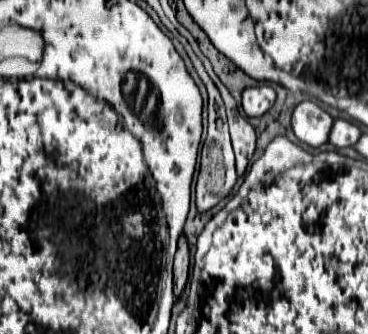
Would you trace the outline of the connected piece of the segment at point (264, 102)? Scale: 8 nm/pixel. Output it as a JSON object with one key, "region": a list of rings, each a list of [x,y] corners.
{"region":[[[251,86],[243,90],[243,110],[247,116],[263,116],[275,102],[271,86]]]}

